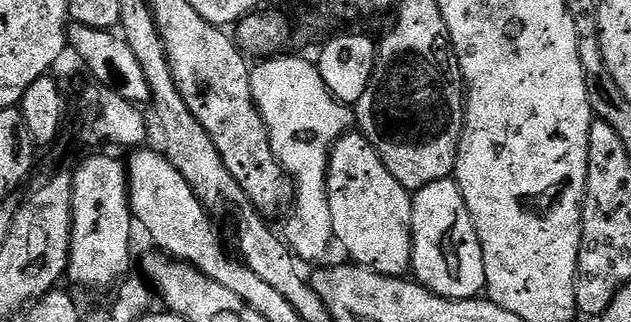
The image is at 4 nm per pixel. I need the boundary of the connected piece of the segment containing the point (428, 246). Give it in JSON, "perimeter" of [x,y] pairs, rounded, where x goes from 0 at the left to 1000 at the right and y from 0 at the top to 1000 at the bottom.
{"perimeter":[[[721,556],[681,565],[681,578],[669,578],[655,606],[650,845],[658,879],[700,925],[745,932],[769,904],[764,764]]]}

